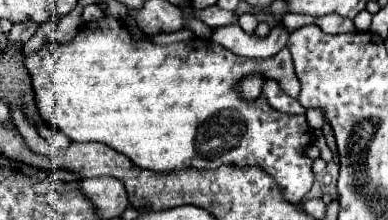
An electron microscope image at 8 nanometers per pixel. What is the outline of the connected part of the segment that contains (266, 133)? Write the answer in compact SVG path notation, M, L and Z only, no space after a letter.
M103 16L97 22L83 24L69 44L47 42L35 54L25 58L25 66L31 74L39 114L69 140L103 142L125 154L135 166L157 172L175 172L183 168L215 170L221 164L259 166L277 182L283 198L291 204L301 204L303 196L313 186L313 158L305 154L305 148L313 142L313 130L305 116L269 110L263 100L249 102L235 88L245 76L261 74L267 79L275 79L289 96L298 97L301 85L287 48L275 56L259 60L241 58L221 44L201 38L157 46L145 40L135 40L119 18Z

